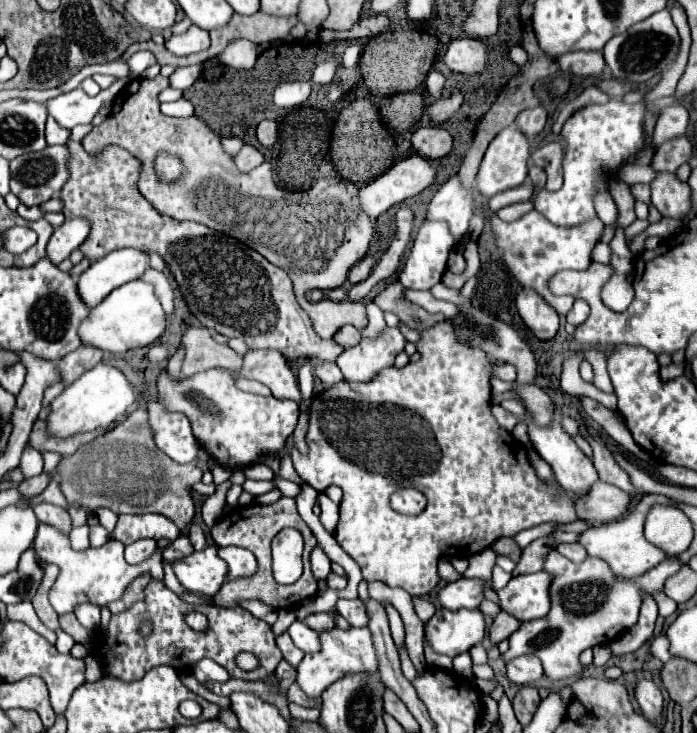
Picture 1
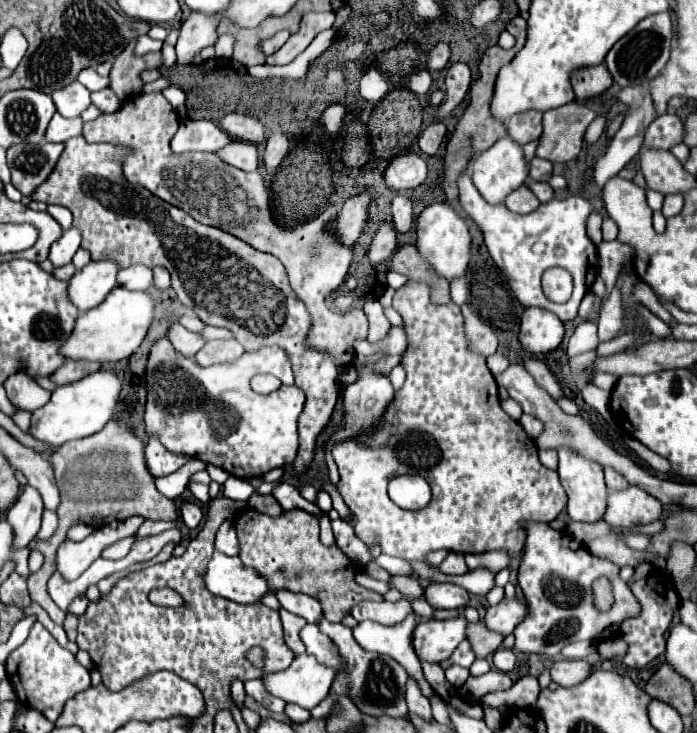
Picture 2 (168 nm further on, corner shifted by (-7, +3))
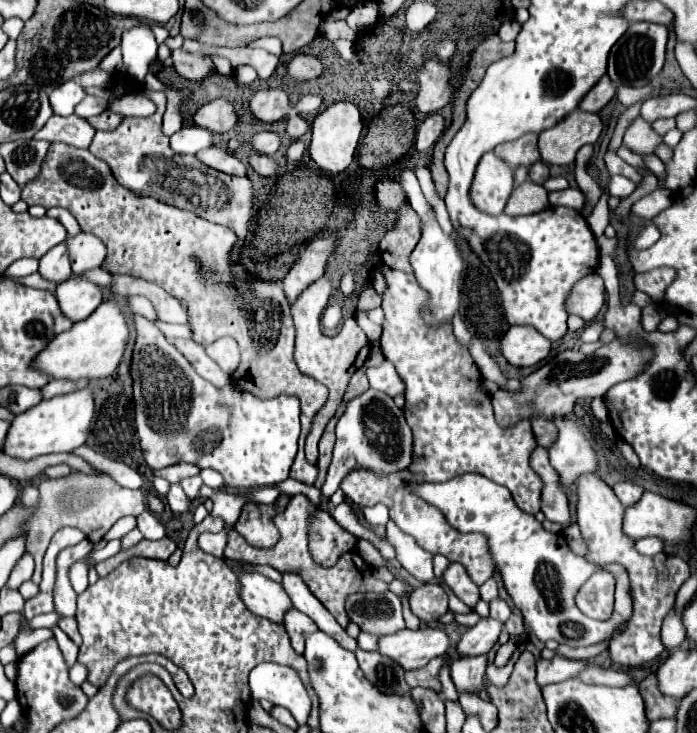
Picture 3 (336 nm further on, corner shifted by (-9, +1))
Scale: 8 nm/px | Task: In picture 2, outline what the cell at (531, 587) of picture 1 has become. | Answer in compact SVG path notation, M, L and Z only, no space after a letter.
M504 599L496 607L490 607L484 615L484 625L490 631L498 631L502 635L508 635L514 631L514 627L526 617L528 605L522 605L514 599Z

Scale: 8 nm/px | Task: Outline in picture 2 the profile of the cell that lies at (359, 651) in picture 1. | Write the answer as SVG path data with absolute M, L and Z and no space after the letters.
M298 655L288 669L262 675L264 689L270 695L308 711L328 695L332 679L334 671L320 665L312 655Z

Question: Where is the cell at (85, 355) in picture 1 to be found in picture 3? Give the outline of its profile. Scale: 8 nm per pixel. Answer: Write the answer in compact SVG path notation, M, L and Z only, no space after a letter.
M52 379L42 391L44 399L50 399L54 395L62 395L62 393L72 393L76 389L82 389L88 385L88 379L80 379L80 381L70 381L70 379Z

